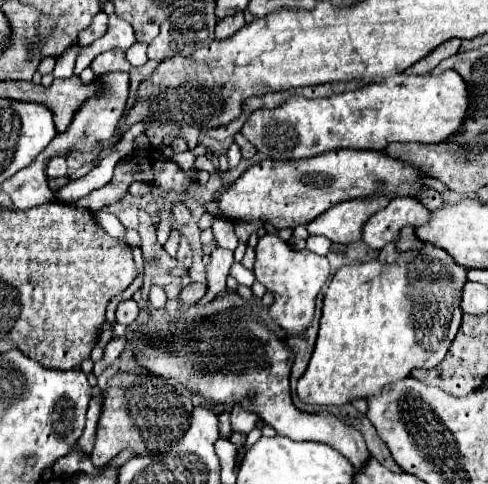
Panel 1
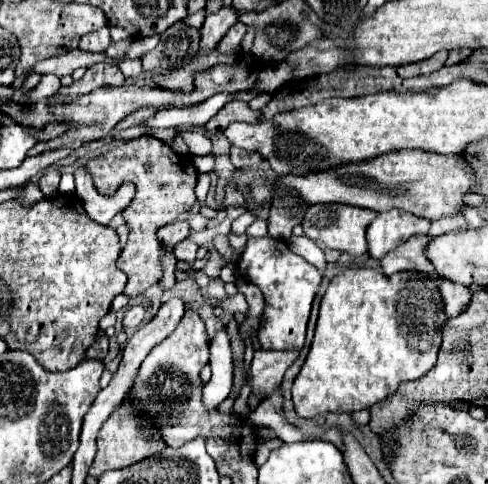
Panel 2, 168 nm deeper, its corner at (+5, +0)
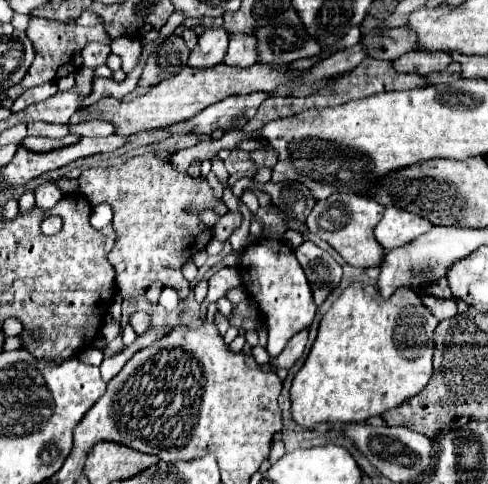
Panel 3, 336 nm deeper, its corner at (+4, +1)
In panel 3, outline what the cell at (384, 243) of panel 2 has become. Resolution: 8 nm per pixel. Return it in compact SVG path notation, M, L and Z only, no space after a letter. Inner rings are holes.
M387 207L383 213L383 219L375 227L375 237L385 251L391 251L427 233L431 227L433 225L427 223L427 219L415 213L403 211L399 207Z

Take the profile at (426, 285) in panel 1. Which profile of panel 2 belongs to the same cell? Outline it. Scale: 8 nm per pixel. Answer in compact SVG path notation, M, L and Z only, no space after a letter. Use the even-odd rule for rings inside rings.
M346 268L334 276L320 302L316 334L306 362L292 386L296 414L312 418L322 412L354 412L390 396L400 382L418 380L436 364L442 342L446 314L442 294L438 292L440 276L420 272L398 272L392 276L372 268Z

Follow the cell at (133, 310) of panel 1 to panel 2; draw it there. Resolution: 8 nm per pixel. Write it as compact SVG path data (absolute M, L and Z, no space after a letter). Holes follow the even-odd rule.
M132 306L132 308L126 308L124 310L122 324L126 328L136 328L136 326L142 324L142 318L144 318L144 308L142 306Z

